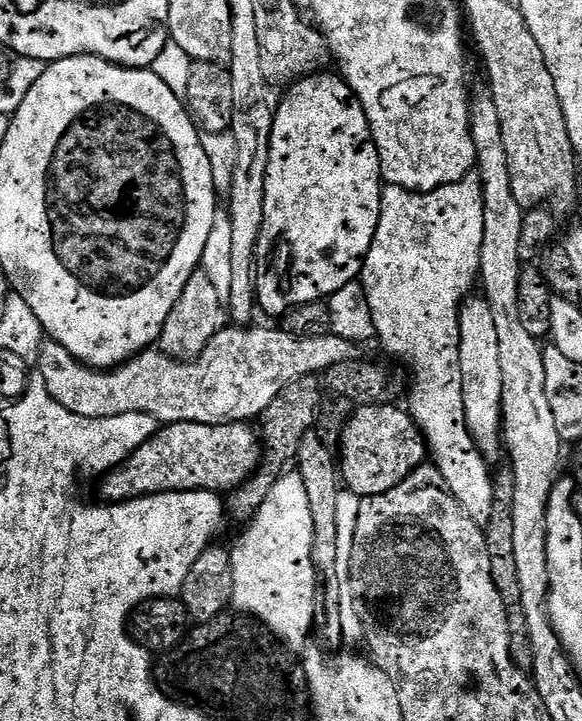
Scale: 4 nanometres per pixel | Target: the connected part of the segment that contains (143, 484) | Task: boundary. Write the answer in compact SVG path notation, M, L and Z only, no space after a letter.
M251 423L166 424L145 444L138 446L138 450L130 453L120 467L103 473L99 481L99 499L109 504L121 504L137 496L157 496L159 492L227 494L252 477L260 467L261 459L262 441Z

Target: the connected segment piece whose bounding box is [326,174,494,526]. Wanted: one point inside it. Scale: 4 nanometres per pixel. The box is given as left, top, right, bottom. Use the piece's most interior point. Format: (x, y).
(425, 258)

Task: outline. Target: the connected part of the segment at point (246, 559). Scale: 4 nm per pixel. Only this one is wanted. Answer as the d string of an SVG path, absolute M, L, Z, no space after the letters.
M287 471L276 480L275 486L266 496L266 502L247 528L244 536L230 550L233 588L231 603L237 611L242 611L267 626L282 644L291 648L307 638L314 620L314 610L316 608L317 611L318 608L318 573L313 566L313 518L307 501L306 486L303 485L299 471Z

